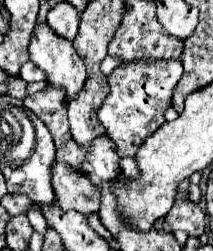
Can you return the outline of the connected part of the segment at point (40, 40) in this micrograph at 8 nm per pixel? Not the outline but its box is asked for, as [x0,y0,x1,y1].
[30,25,86,103]

